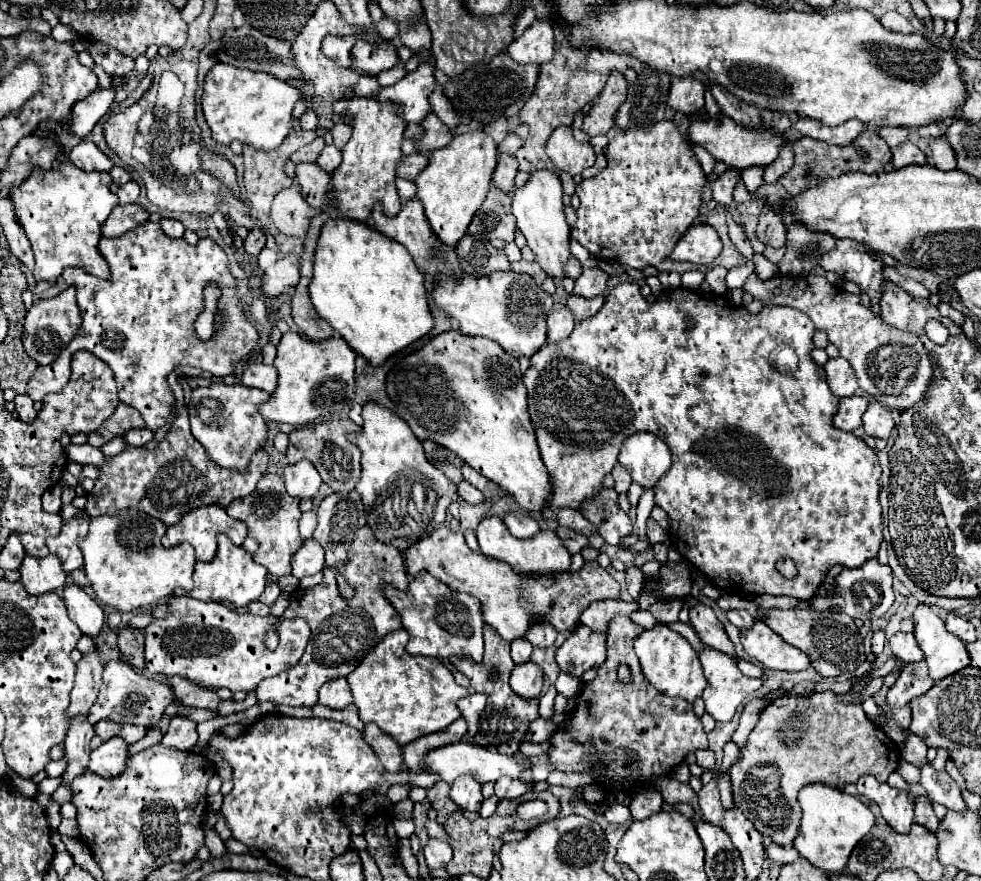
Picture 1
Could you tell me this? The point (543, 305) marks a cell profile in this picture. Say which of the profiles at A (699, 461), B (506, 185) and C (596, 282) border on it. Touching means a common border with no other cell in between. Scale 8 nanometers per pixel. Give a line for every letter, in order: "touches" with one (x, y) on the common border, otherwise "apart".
A: touches (538, 350)
B: apart
C: apart

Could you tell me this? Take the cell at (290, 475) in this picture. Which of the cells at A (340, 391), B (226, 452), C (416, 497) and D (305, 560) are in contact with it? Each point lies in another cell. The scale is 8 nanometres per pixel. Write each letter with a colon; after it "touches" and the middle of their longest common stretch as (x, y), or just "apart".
A: apart
B: apart
C: apart
D: apart

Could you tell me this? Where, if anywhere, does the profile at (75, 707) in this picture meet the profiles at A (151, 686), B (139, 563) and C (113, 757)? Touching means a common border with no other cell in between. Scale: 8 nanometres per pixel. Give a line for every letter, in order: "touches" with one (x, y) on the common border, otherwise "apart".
A: touches (98, 690)
B: apart
C: apart

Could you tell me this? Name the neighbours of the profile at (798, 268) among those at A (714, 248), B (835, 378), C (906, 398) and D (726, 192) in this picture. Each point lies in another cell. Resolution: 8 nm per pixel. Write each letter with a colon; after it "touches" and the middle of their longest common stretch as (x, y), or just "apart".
A: apart
B: apart
C: touches (793, 276)
D: apart

